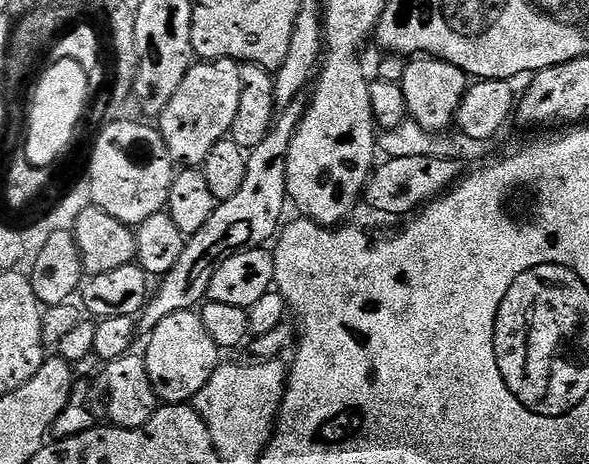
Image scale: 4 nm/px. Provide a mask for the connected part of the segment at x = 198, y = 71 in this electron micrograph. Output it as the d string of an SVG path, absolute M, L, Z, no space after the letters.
M232 59L198 60L187 75L183 75L179 91L171 95L171 103L159 114L161 138L174 162L189 167L204 166L207 155L211 155L211 147L229 137L231 123L235 123L235 114L239 112L240 70L241 65Z

